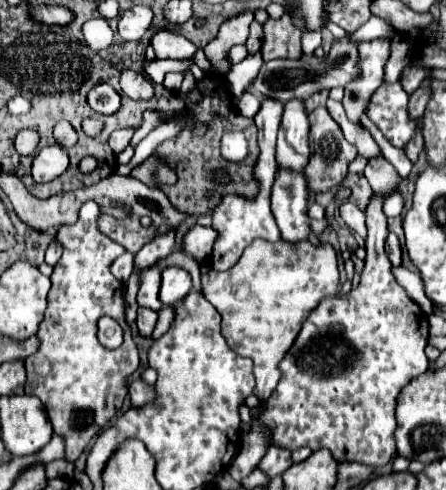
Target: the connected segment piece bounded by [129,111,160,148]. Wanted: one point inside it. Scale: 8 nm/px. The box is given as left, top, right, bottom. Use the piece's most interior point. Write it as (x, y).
(151, 121)

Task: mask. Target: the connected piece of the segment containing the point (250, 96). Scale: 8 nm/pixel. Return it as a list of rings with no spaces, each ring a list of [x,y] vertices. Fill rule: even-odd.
[[[246,91],[240,99],[238,99],[238,111],[244,115],[244,117],[254,117],[260,109],[260,97],[254,97],[254,93]]]

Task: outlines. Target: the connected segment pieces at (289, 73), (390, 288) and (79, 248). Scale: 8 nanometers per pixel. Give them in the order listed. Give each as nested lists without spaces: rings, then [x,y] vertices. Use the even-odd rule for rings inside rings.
[[[346,33],[340,39],[334,39],[330,53],[324,57],[320,63],[306,65],[304,61],[288,61],[288,59],[274,59],[270,63],[264,63],[260,69],[256,83],[254,83],[254,93],[270,93],[270,97],[278,97],[280,101],[290,101],[290,97],[302,97],[308,99],[308,95],[320,91],[320,89],[332,89],[332,87],[346,87],[350,81],[358,79],[362,75],[358,67],[358,45],[352,41],[352,33]]]
[[[372,193],[370,203],[366,207],[366,229],[368,229],[368,235],[366,235],[366,267],[362,271],[358,287],[354,287],[348,297],[338,295],[338,297],[322,301],[322,305],[318,305],[318,309],[314,309],[314,313],[310,313],[310,317],[306,319],[306,325],[302,325],[302,333],[298,335],[298,341],[294,341],[294,349],[290,349],[290,353],[286,353],[286,361],[282,361],[282,381],[274,389],[272,397],[268,401],[264,401],[264,413],[260,415],[260,419],[262,419],[262,423],[266,427],[272,429],[272,443],[278,443],[278,445],[282,445],[282,447],[286,447],[290,451],[296,451],[296,449],[306,447],[306,445],[312,451],[318,451],[318,449],[326,447],[326,449],[330,449],[334,453],[334,457],[338,461],[362,461],[362,463],[374,465],[374,467],[386,465],[396,455],[396,445],[394,445],[396,397],[398,397],[398,393],[402,391],[402,387],[406,383],[410,383],[414,377],[428,371],[430,363],[428,363],[428,357],[424,353],[424,347],[428,343],[428,319],[426,319],[424,311],[396,283],[396,279],[392,275],[392,265],[390,265],[390,261],[388,261],[388,257],[384,253],[384,243],[386,243],[386,237],[388,237],[388,223],[386,223],[388,217],[382,211],[384,199],[386,199],[386,195]]]
[[[86,201],[80,209],[80,219],[78,223],[70,227],[60,227],[58,229],[58,241],[64,245],[64,255],[62,259],[54,265],[52,273],[52,289],[48,293],[48,309],[44,313],[44,319],[38,327],[36,337],[40,339],[40,347],[34,355],[26,357],[26,371],[28,371],[28,381],[26,381],[26,393],[36,395],[42,405],[48,411],[48,417],[52,421],[54,433],[64,439],[64,457],[66,461],[74,463],[80,453],[86,449],[92,437],[96,437],[104,425],[116,415],[116,411],[122,407],[124,397],[128,395],[126,381],[130,381],[132,373],[138,369],[138,349],[132,341],[130,327],[126,325],[122,313],[124,313],[124,283],[118,281],[110,273],[110,265],[116,257],[124,253],[124,247],[102,235],[96,227],[96,219],[100,215],[100,207],[94,201]],[[108,315],[112,317],[123,329],[124,340],[118,349],[106,349],[98,343],[96,339],[96,321],[98,317]]]

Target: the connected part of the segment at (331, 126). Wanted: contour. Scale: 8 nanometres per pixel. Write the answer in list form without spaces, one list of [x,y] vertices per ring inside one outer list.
[[[316,107],[310,113],[310,149],[312,149],[312,153],[310,153],[308,165],[304,167],[304,177],[306,177],[306,183],[308,183],[308,191],[314,193],[314,195],[328,193],[346,179],[348,165],[356,157],[356,147],[350,145],[344,139],[338,123],[330,117],[326,107]]]

